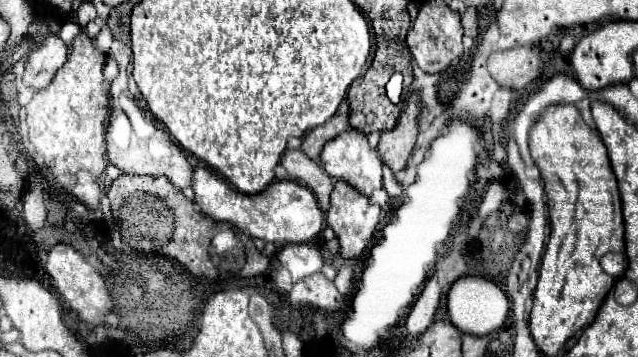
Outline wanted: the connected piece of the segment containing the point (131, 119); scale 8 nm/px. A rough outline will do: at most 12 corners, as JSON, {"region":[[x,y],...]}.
{"region":[[111,85],[109,161],[191,185],[193,167],[127,85]]}

